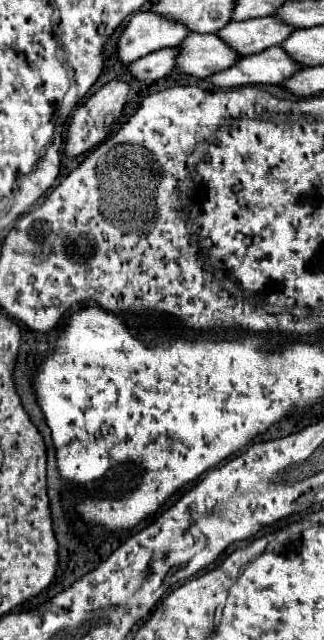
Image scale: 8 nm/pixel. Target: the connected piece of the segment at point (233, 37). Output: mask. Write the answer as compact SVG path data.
M261 17L247 21L231 21L227 27L219 29L217 35L227 41L239 55L253 55L257 51L265 51L267 47L281 45L295 27L289 27L279 17Z

